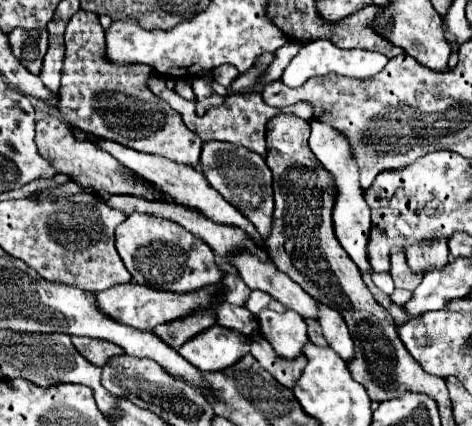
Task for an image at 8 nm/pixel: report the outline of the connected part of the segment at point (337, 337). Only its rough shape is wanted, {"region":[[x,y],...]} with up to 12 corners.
{"region":[[319,305],[319,325],[331,349],[353,359],[353,339],[343,317]]}

